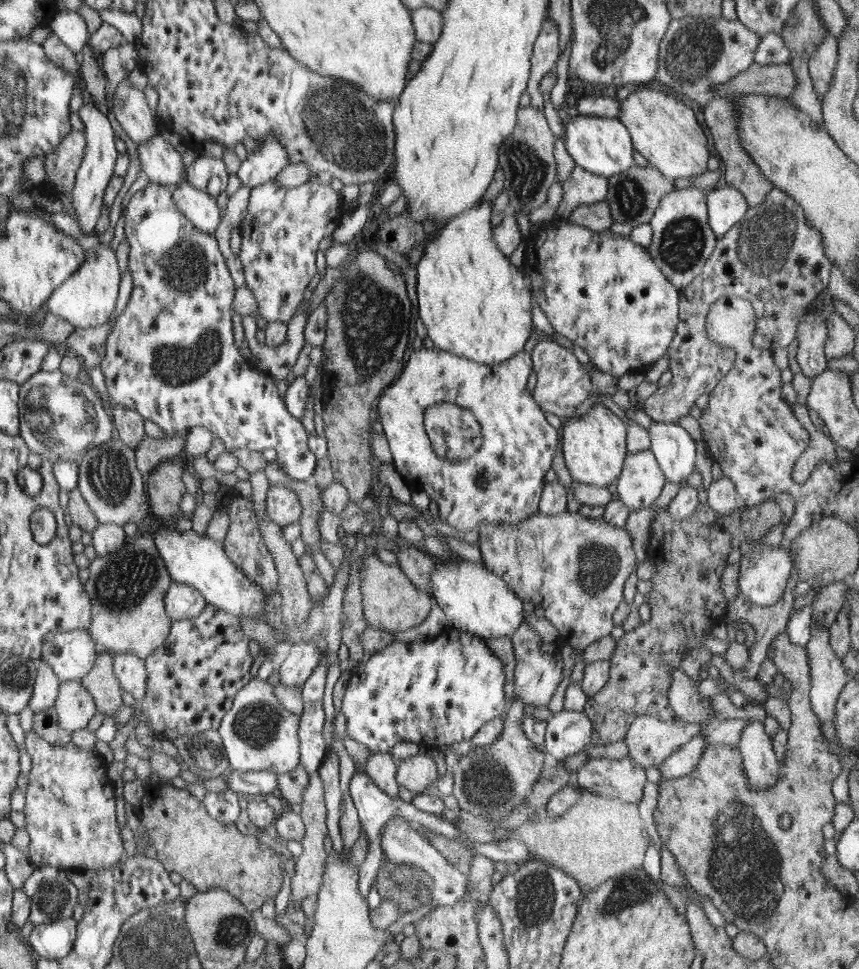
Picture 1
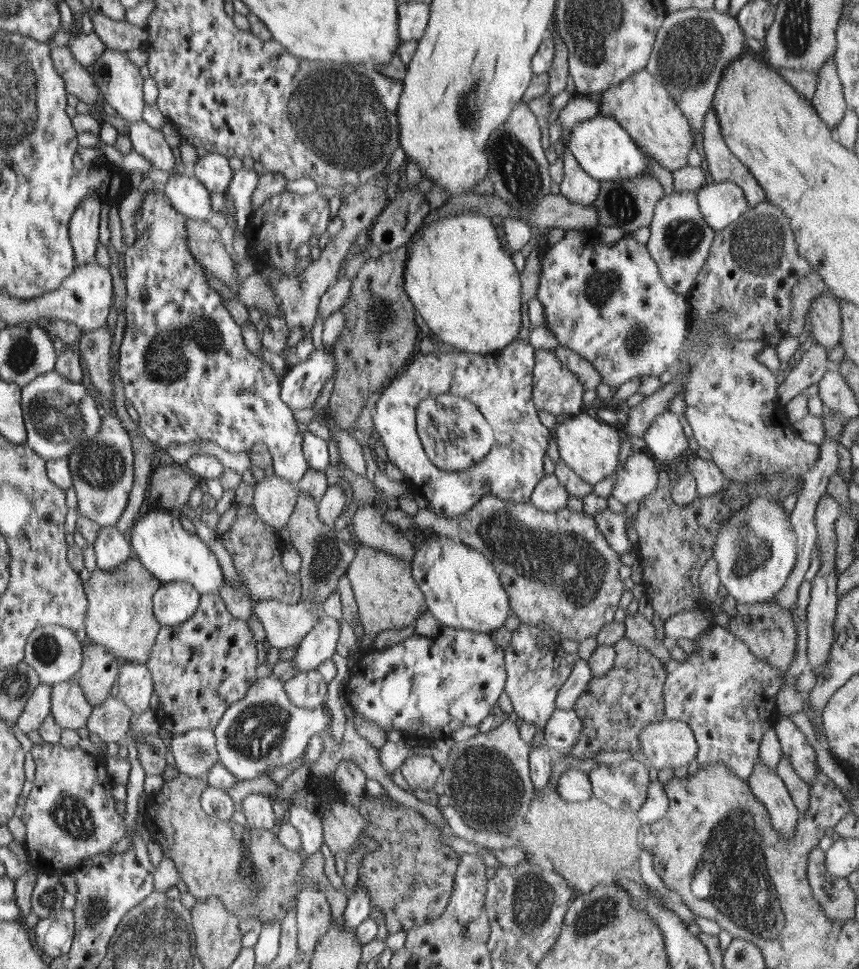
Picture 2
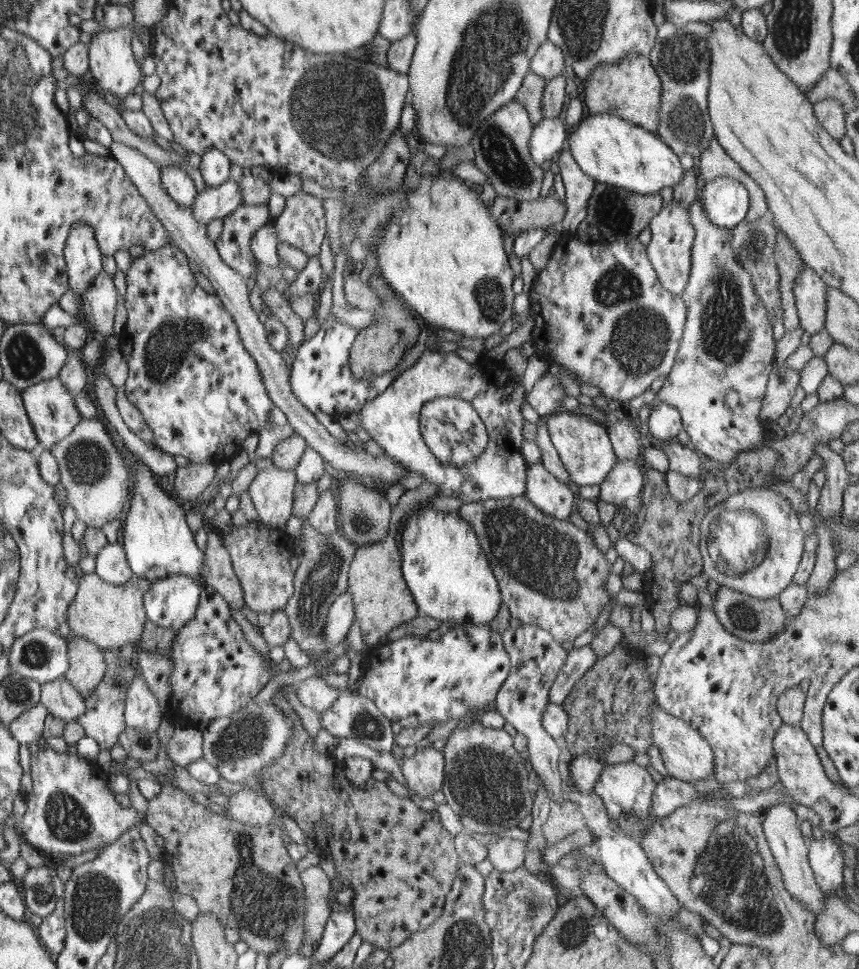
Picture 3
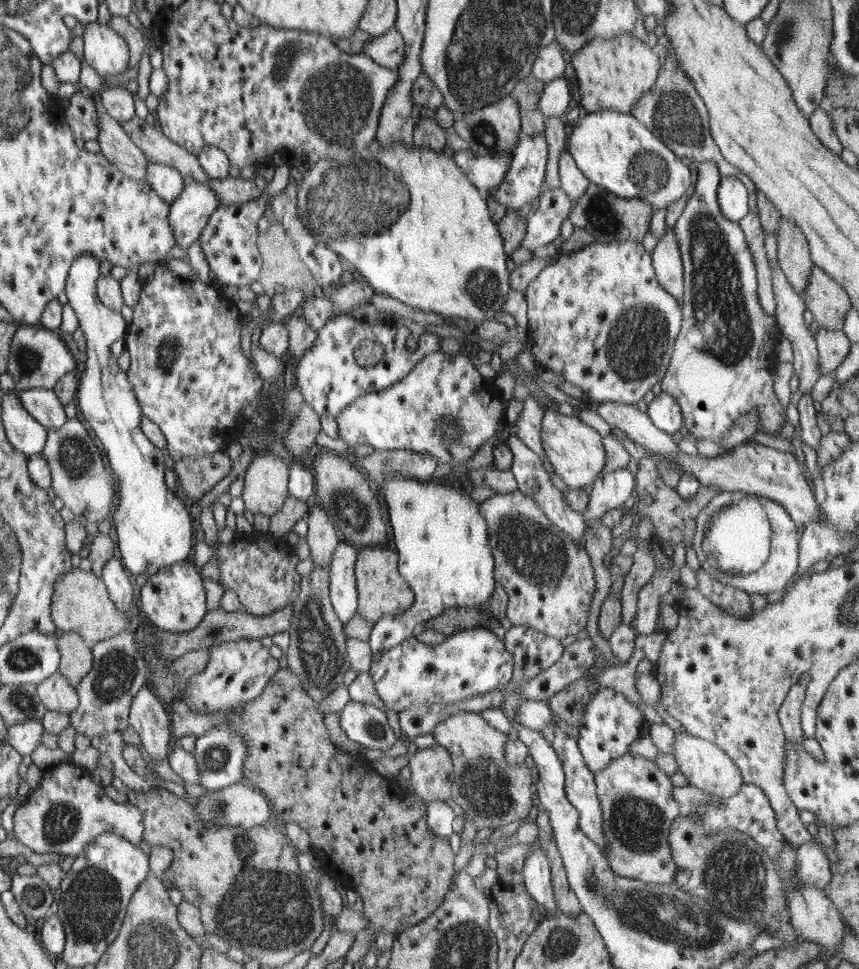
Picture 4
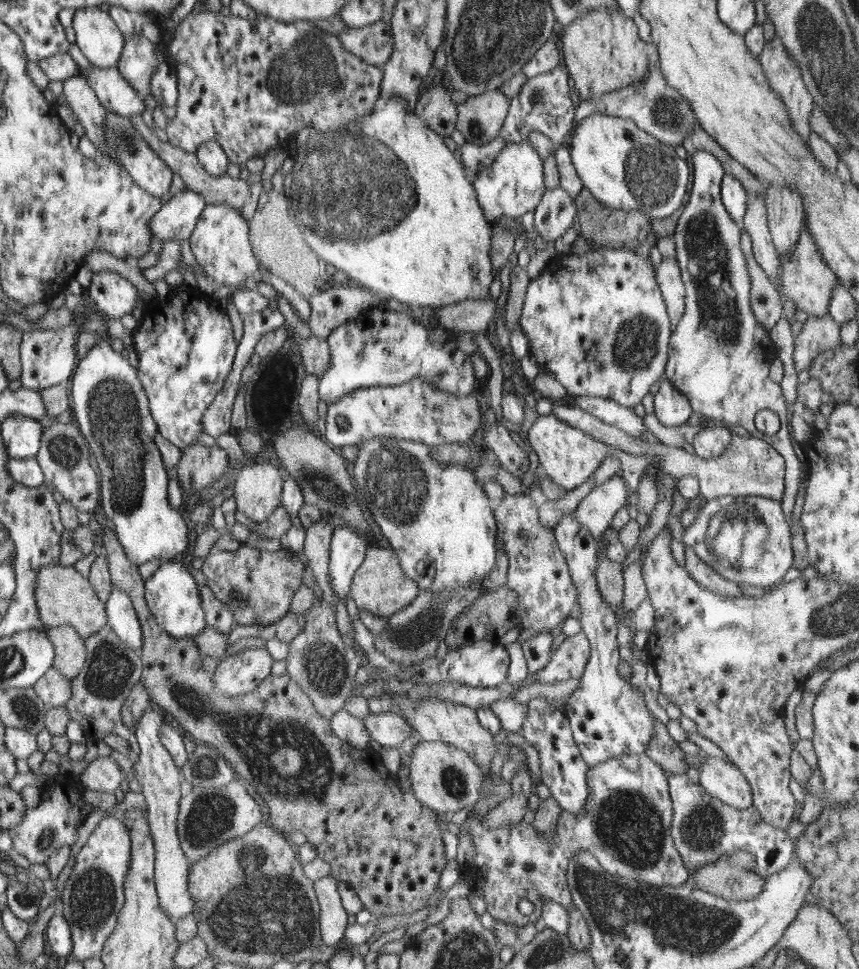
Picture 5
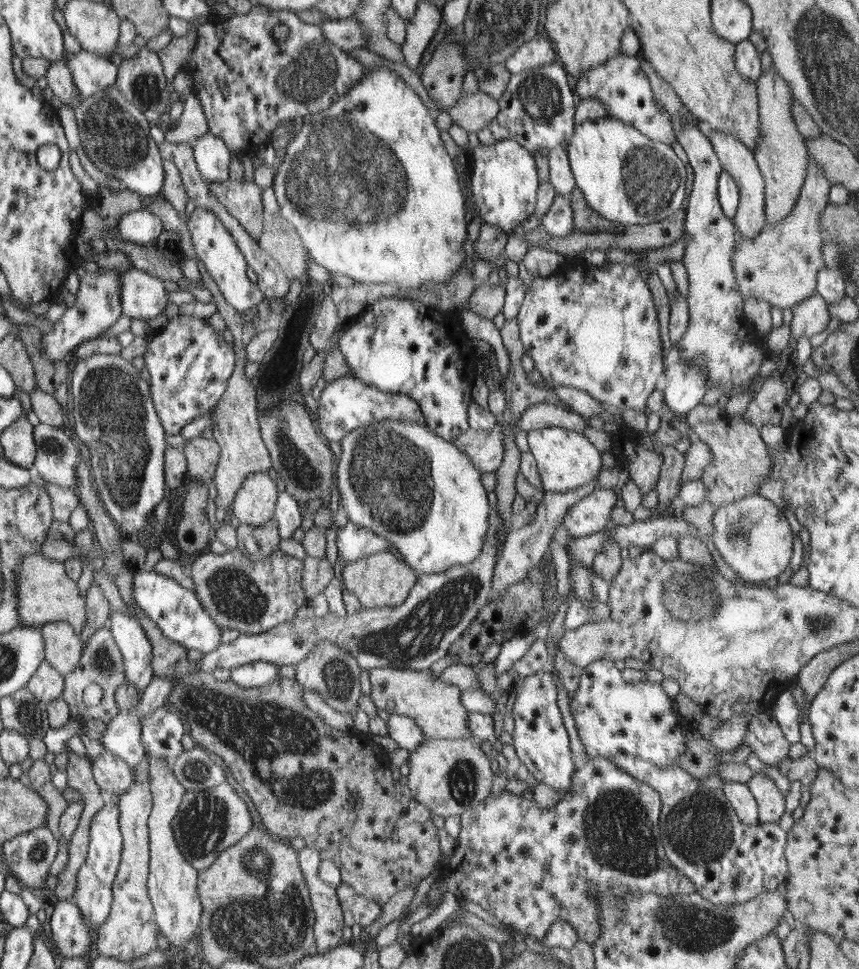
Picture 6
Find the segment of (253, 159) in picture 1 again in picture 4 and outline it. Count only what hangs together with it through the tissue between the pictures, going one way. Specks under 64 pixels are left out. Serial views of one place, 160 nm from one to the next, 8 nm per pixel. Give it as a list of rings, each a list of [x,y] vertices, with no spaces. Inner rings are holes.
[[[192,181],[181,196],[171,202],[169,220],[177,240],[175,245],[187,249],[194,240],[199,240],[220,204],[217,192],[209,184]]]

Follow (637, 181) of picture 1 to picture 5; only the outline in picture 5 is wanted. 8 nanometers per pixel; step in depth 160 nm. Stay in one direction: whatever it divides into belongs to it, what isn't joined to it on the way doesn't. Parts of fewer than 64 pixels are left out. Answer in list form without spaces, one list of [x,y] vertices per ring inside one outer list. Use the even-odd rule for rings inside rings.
[[[586,187],[574,199],[577,205],[577,216],[572,225],[578,235],[584,236],[590,242],[595,242],[600,248],[630,249],[650,261],[650,248],[655,246],[658,240],[653,231],[653,219],[638,210],[611,209],[600,203]]]

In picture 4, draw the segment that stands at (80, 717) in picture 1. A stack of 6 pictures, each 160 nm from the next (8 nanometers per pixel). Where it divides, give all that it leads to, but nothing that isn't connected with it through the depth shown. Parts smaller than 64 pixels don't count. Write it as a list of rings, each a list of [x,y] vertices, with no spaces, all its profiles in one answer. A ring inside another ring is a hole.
[[[60,671],[37,685],[37,693],[46,710],[66,712],[69,715],[79,707],[77,689]]]

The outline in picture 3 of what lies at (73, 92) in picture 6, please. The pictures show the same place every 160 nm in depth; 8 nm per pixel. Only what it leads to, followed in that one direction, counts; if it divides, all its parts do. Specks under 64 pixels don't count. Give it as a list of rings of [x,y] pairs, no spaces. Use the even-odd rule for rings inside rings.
[[[113,141],[109,146],[109,151],[110,156],[114,157],[122,165],[122,168],[125,168],[130,180],[137,185],[138,192],[148,201],[158,220],[162,221],[162,224],[168,229],[171,241],[182,252],[186,252],[186,256],[190,260],[194,260],[200,266],[200,272],[207,276],[212,286],[214,286],[218,298],[224,303],[224,308],[234,318],[246,350],[254,358],[258,370],[262,374],[262,382],[264,382],[264,388],[266,388],[272,404],[288,418],[288,424],[292,426],[292,430],[297,435],[302,436],[312,450],[318,452],[319,455],[324,457],[326,462],[329,462],[333,472],[337,474],[352,474],[353,476],[361,477],[366,482],[381,481],[388,482],[390,485],[399,484],[399,480],[410,470],[407,470],[405,466],[402,466],[387,454],[382,455],[380,459],[376,459],[376,457],[361,448],[340,443],[326,431],[326,428],[315,417],[315,414],[306,409],[302,402],[292,393],[289,370],[290,358],[285,353],[274,350],[267,341],[266,329],[260,323],[258,314],[252,309],[252,305],[250,305],[248,300],[250,291],[247,287],[248,280],[245,276],[242,276],[242,273],[230,268],[230,265],[224,262],[218,252],[216,243],[208,238],[206,225],[194,216],[193,210],[174,202],[170,198],[161,183],[160,167],[152,163],[149,158],[146,158],[135,148],[116,141]]]

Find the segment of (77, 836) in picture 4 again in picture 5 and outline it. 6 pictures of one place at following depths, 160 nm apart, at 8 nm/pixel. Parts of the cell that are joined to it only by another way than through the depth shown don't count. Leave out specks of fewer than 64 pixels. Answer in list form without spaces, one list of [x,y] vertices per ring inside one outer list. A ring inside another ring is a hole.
[[[58,774],[52,780],[47,781],[42,788],[42,797],[40,805],[36,808],[26,809],[24,818],[13,827],[9,828],[9,835],[12,838],[12,848],[17,851],[17,856],[28,860],[31,864],[46,864],[49,858],[60,847],[72,847],[76,843],[78,836],[78,826],[83,824],[84,818],[93,813],[92,804],[86,804],[84,800],[84,791],[78,777]]]

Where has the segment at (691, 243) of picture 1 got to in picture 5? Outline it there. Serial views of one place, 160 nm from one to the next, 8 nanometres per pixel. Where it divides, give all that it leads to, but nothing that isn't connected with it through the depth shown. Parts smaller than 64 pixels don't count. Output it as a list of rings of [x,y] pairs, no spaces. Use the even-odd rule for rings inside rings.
[[[662,259],[655,270],[655,279],[670,315],[671,329],[676,328],[685,309],[685,284],[676,259]]]

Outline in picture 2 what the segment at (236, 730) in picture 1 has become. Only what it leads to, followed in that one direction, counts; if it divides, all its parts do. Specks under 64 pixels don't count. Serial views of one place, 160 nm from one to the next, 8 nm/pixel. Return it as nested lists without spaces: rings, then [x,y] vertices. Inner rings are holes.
[[[268,675],[258,678],[257,682],[254,682],[246,691],[245,698],[233,703],[214,728],[219,762],[239,781],[252,780],[252,778],[266,775],[276,766],[286,766],[292,760],[302,756],[312,736],[325,730],[329,722],[330,713],[328,710],[323,710],[323,707],[308,709],[294,706],[285,693],[283,682],[278,677]]]

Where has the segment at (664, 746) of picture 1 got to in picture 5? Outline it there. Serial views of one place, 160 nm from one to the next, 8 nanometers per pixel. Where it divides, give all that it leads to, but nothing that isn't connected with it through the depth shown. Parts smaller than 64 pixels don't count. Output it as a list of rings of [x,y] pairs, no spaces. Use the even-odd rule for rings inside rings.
[[[707,755],[701,760],[699,785],[710,796],[737,809],[753,804],[751,786],[744,773],[724,758]]]

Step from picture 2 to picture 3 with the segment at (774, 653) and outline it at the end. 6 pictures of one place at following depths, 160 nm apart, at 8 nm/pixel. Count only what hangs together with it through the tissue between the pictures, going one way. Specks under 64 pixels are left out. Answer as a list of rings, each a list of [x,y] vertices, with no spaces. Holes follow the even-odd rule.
[[[721,585],[716,600],[713,600],[714,612],[722,626],[734,636],[752,643],[764,643],[785,629],[789,616],[777,598],[758,599],[736,592],[733,588]]]

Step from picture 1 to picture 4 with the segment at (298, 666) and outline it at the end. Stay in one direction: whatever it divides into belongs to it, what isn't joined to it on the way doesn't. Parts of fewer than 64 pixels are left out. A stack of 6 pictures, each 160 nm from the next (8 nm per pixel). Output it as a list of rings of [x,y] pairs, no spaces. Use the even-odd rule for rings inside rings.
[[[341,539],[329,563],[329,595],[334,612],[344,626],[357,612],[357,586],[355,579],[357,552],[357,546]]]

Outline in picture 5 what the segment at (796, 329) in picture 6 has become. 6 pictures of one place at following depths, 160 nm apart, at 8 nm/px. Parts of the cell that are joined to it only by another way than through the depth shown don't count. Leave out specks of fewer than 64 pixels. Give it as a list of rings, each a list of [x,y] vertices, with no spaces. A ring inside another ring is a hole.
[[[830,314],[808,316],[804,328],[794,338],[794,368],[797,373],[809,370],[812,361],[825,350],[835,350],[841,345],[841,325]]]

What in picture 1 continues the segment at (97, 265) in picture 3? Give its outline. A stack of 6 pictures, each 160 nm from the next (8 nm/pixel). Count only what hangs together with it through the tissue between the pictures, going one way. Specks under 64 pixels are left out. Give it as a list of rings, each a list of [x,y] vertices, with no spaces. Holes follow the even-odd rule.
[[[93,99],[77,105],[79,117],[83,120],[83,132],[86,137],[84,159],[77,172],[77,180],[73,187],[73,207],[78,214],[78,222],[84,234],[92,234],[101,215],[103,196],[109,180],[114,176],[118,152],[115,145],[116,133],[110,125],[110,120]]]

